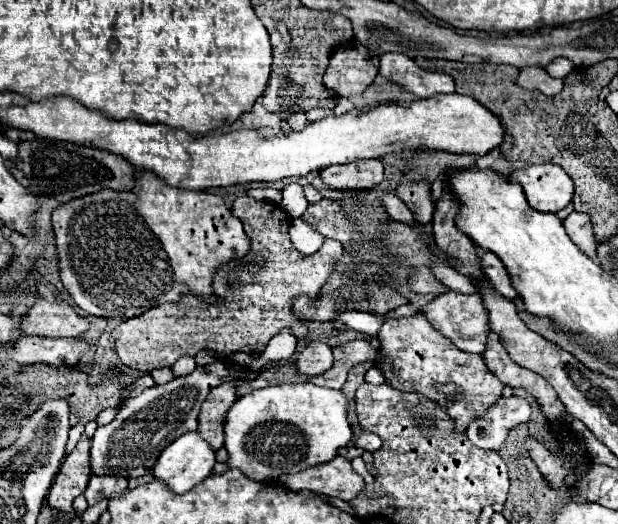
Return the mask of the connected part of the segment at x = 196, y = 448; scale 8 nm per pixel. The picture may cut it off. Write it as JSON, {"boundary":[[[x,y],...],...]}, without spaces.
{"boundary":[[[186,432],[160,454],[152,474],[164,480],[176,494],[184,494],[208,478],[214,464],[214,448],[210,448],[198,432]]]}

